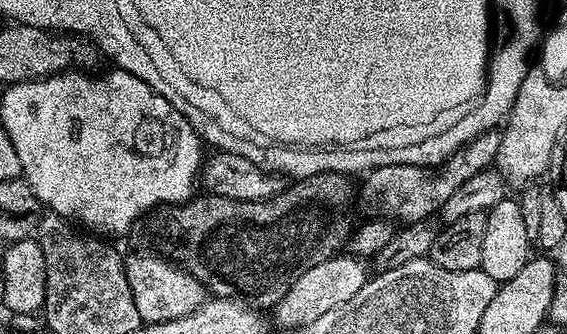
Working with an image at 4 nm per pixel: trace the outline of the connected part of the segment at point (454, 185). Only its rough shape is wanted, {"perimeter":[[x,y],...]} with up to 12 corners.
{"perimeter":[[477,132],[442,165],[383,165],[359,204],[401,226],[429,220],[495,162]]}

